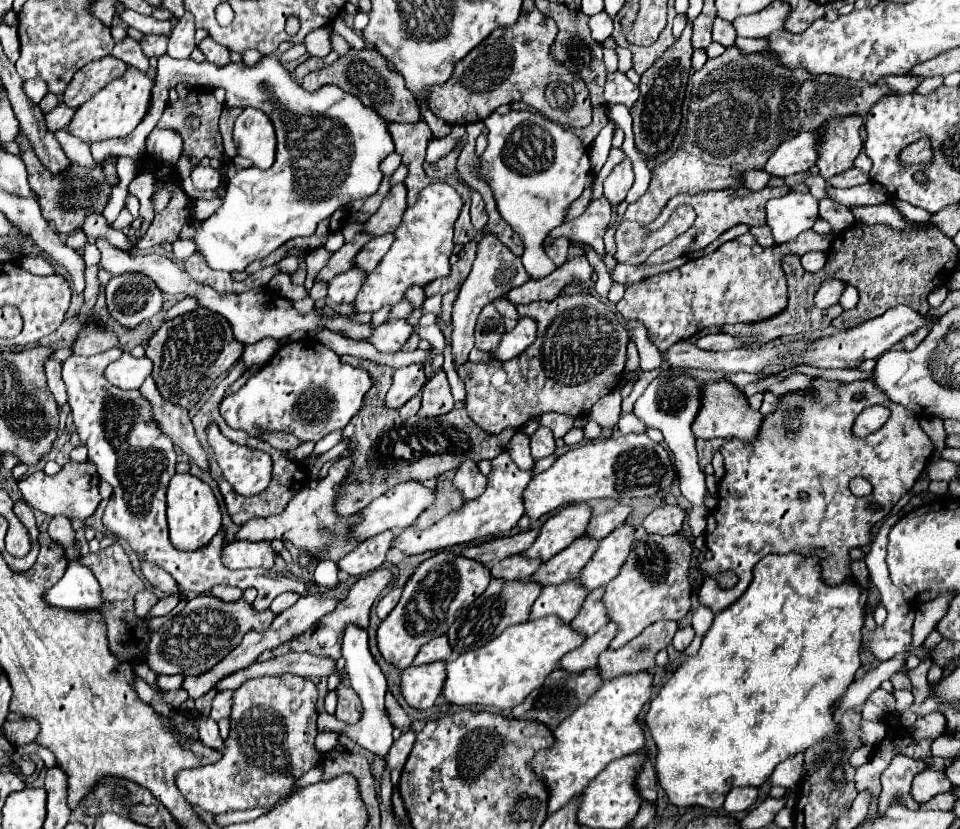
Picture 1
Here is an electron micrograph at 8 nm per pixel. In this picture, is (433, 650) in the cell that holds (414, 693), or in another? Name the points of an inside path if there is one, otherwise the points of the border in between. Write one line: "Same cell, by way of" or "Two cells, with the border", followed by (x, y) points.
Two cells, with the border (412, 665), (422, 666), (425, 664), (430, 664), (431, 662), (438, 661), (445, 661), (447, 663)

